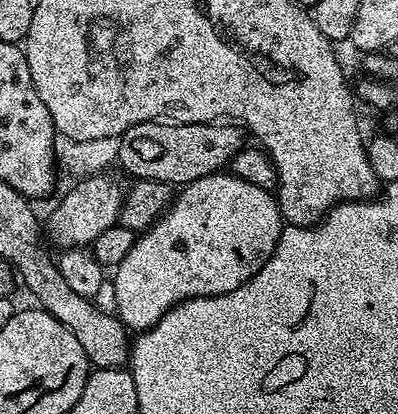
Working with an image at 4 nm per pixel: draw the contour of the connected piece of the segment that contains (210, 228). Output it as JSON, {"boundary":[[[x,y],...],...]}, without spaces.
{"boundary":[[[230,171],[214,172],[182,185],[172,199],[171,207],[147,231],[136,235],[129,254],[125,254],[118,268],[114,269],[115,312],[128,329],[146,330],[182,300],[220,296],[229,294],[229,290],[237,290],[237,286],[249,282],[249,278],[265,266],[284,227],[278,199],[270,191],[243,181]]]}

